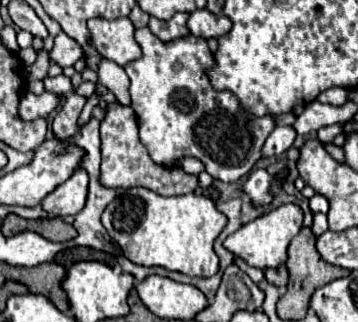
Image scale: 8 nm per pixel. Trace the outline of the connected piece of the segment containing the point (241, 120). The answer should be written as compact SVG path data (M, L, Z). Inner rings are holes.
M149 27L135 31L135 41L143 49L143 57L125 65L125 73L131 79L131 107L141 117L141 143L147 147L149 157L159 165L171 165L183 157L195 157L205 165L205 171L223 183L239 181L247 175L255 163L261 159L261 149L267 135L275 129L277 121L273 115L255 117L249 111L239 107L239 99L235 99L229 91L215 91L209 83L207 71L215 65L213 53L207 47L207 41L195 35L187 35L181 39L173 39L163 43L155 37Z

